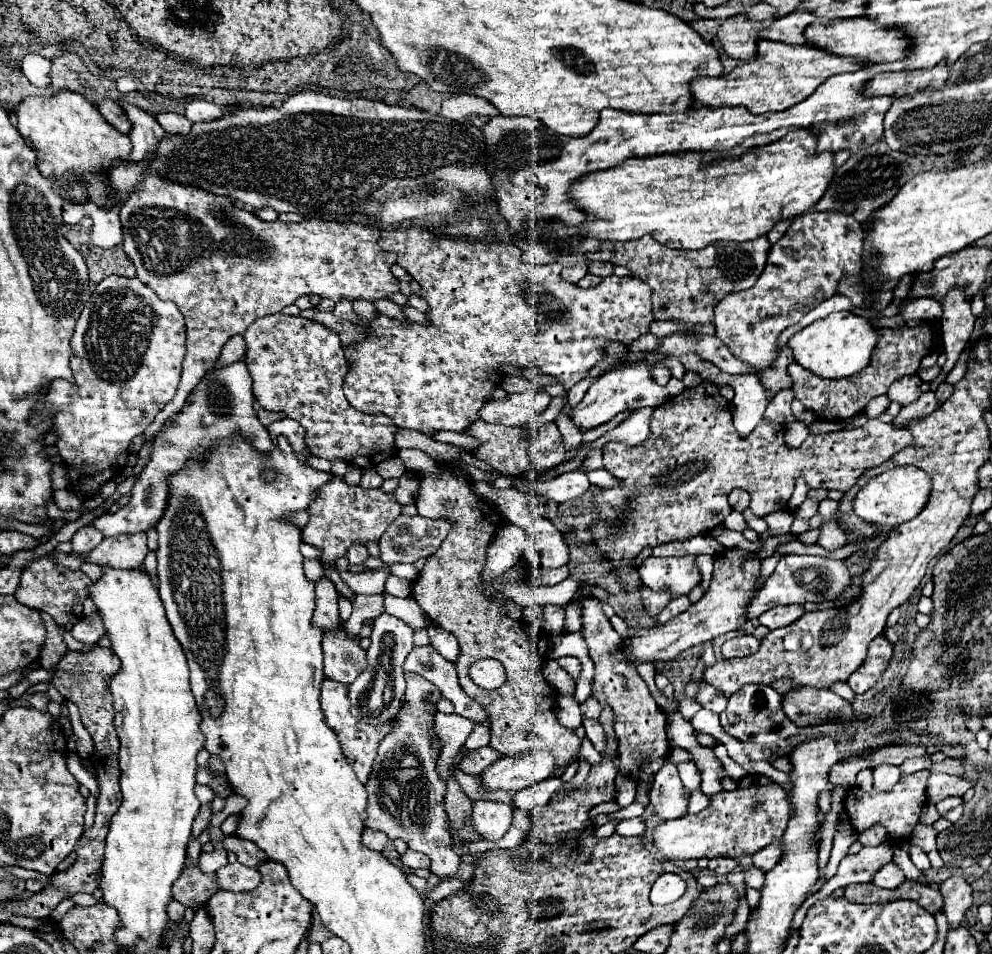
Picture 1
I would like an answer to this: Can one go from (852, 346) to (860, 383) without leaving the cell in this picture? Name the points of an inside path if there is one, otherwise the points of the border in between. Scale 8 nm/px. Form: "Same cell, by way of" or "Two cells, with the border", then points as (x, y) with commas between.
Two cells, with the border (819, 377), (841, 379), (853, 377), (853, 374), (861, 373), (861, 370), (868, 366), (872, 351), (876, 344), (878, 344), (880, 336), (877, 328)

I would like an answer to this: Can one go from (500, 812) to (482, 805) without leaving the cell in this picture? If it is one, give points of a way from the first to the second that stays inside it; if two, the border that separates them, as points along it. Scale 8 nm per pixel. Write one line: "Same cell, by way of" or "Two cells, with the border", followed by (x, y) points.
Same cell, by way of (491, 808)

